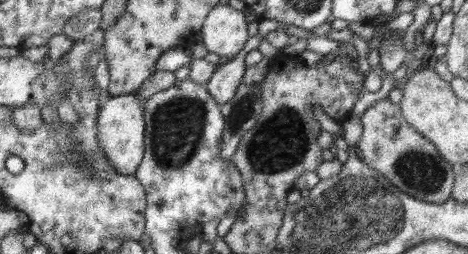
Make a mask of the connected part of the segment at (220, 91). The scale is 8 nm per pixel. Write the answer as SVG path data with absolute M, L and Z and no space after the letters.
M259 34L249 38L239 54L232 59L223 60L218 65L213 77L205 84L207 92L215 99L218 105L229 103L236 95L247 69L245 57L253 49L258 49L262 41L263 38L260 38Z

